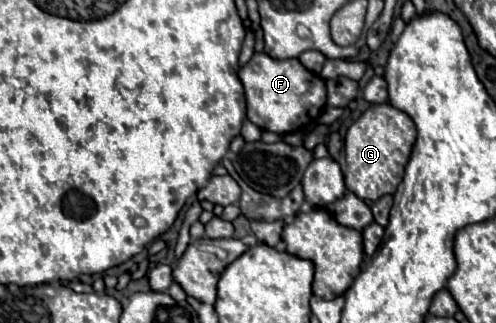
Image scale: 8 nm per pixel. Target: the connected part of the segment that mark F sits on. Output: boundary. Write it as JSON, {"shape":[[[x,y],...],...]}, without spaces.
{"shape":[[[254,54],[252,60],[240,68],[240,82],[246,92],[246,116],[262,130],[276,134],[298,132],[314,122],[326,102],[326,86],[316,74],[304,70],[296,58],[274,60],[268,54]]]}

